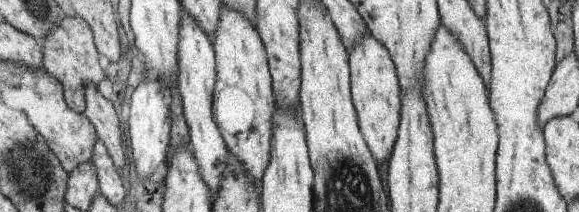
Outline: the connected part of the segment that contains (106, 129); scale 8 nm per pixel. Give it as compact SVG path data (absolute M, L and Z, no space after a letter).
M93 82L85 83L86 109L84 114L91 120L116 168L125 164L126 157L121 144L121 130L119 128L119 117L111 100L105 98Z

